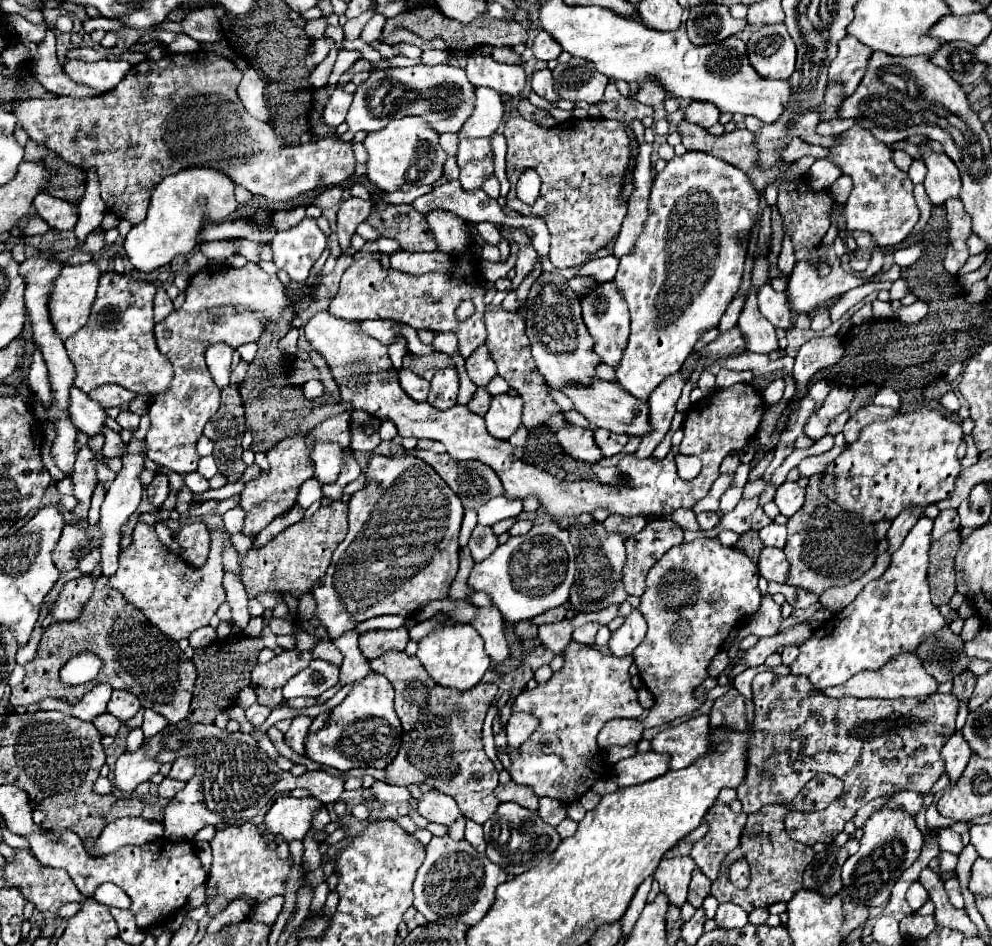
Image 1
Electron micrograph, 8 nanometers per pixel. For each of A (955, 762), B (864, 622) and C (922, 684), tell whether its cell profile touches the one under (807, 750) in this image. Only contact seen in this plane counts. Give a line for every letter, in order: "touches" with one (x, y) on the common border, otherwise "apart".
A: touches (942, 748)
B: touches (809, 680)
C: touches (878, 698)

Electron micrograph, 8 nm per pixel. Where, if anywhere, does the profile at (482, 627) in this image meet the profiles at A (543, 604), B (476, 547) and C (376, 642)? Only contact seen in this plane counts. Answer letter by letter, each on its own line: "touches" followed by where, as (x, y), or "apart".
A: touches (499, 610)
B: apart
C: apart

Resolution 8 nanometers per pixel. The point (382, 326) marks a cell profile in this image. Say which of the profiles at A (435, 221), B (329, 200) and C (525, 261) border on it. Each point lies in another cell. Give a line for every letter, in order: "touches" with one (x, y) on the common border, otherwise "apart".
A: touches (379, 319)
B: apart
C: apart

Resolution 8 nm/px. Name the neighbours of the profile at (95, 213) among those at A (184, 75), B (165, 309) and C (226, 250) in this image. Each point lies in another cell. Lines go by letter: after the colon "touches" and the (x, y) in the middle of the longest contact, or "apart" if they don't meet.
A: touches (98, 189)
B: apart
C: apart

